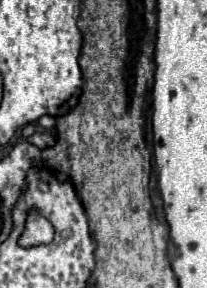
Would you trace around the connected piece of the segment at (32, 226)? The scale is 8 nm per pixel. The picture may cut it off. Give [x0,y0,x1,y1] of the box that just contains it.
[18,217,54,247]

